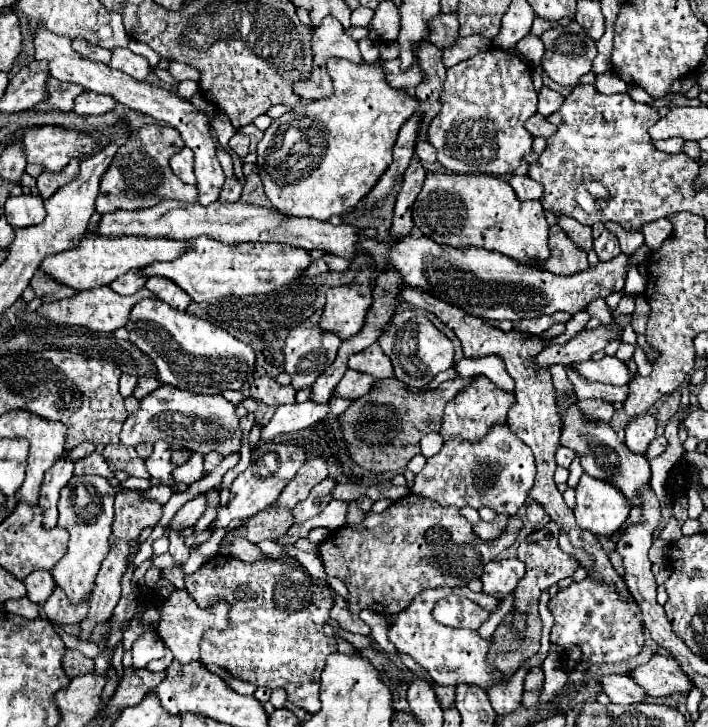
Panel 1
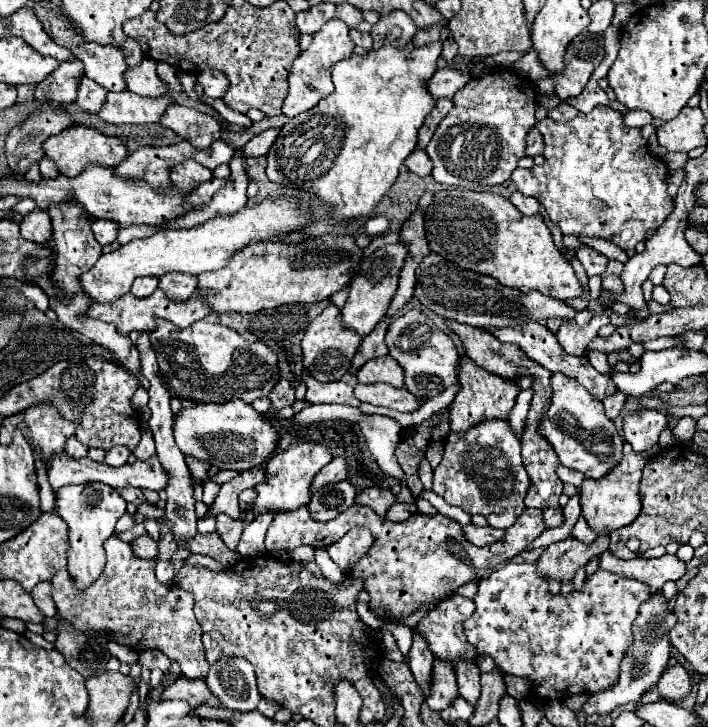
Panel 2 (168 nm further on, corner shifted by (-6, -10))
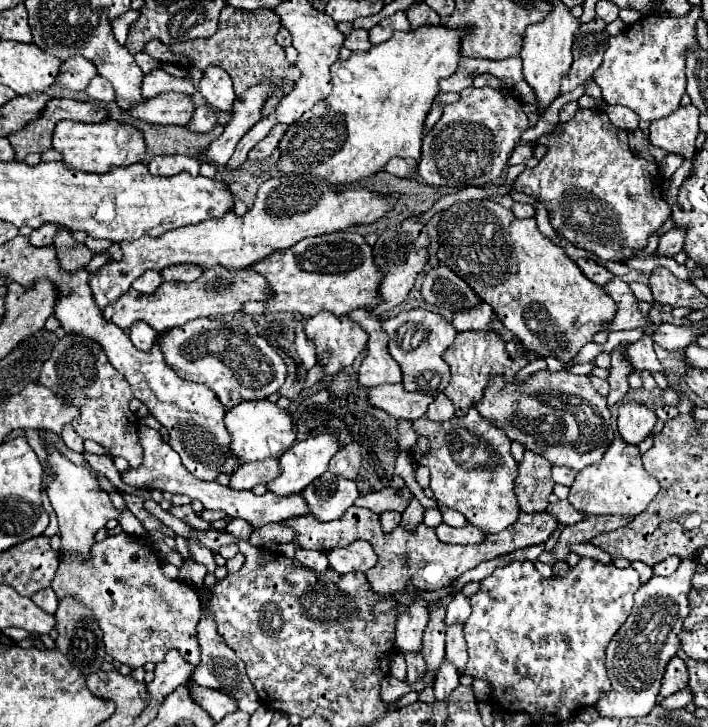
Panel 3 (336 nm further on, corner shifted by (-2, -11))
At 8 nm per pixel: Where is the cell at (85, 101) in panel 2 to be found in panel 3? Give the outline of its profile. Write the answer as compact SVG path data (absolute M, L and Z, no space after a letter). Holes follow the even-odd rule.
M95 76L95 80L89 82L85 94L89 96L89 100L99 100L99 102L111 102L115 96L111 84L107 84L107 80L101 80L101 76Z

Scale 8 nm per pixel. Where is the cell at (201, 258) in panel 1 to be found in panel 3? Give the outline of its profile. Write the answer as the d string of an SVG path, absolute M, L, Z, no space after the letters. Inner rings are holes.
M333 232L303 238L295 246L273 252L249 268L253 268L267 280L271 294L265 300L245 302L245 314L267 314L283 310L299 312L301 316L311 318L317 312L327 310L343 316L349 310L369 310L373 308L373 304L379 304L377 286L381 280L381 272L373 266L371 246L367 246L365 238L355 232Z

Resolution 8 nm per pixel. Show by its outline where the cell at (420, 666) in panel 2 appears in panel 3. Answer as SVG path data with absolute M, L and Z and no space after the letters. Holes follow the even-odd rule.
M417 600L409 604L407 612L399 616L397 628L395 628L395 648L399 652L421 652L421 642L423 642L423 632L429 622L429 612L427 612L427 602Z

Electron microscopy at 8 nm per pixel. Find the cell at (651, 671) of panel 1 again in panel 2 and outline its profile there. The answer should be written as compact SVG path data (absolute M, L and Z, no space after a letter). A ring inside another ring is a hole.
M673 665L669 667L663 677L657 683L657 691L661 693L663 699L667 701L679 701L689 695L691 691L691 677L683 665Z

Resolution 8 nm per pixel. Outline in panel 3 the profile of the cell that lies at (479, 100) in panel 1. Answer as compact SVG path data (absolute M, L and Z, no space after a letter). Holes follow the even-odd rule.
M463 88L461 100L443 108L441 120L423 138L419 176L431 186L485 186L499 180L521 134L529 128L521 100L493 88Z

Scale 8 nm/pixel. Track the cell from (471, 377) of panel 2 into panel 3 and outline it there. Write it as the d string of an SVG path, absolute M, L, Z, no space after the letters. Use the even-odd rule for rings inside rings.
M495 324L495 328L489 328L487 332L459 332L455 342L445 350L443 360L449 364L451 368L451 382L445 388L445 396L453 402L455 406L455 416L465 416L467 410L471 406L475 406L483 394L485 388L489 386L489 380L495 376L501 376L505 380L513 380L513 376L528 364L523 354L511 356L505 350L503 340L515 340L519 350L523 352L524 346L521 341L503 326L503 324Z

